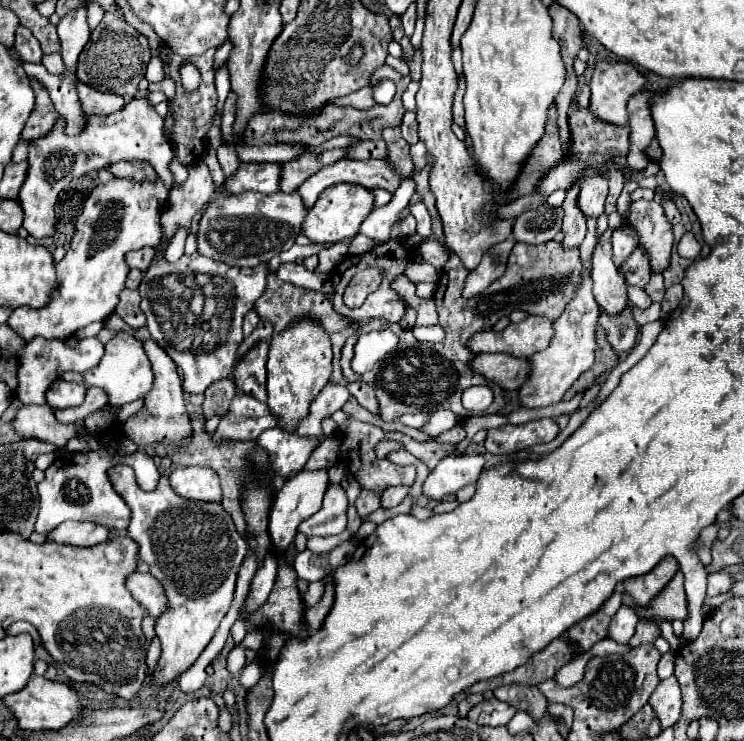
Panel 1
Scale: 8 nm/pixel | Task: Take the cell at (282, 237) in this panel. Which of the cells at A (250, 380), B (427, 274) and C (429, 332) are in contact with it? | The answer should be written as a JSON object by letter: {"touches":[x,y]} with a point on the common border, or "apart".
{"A":"apart","B":"apart","C":"apart"}

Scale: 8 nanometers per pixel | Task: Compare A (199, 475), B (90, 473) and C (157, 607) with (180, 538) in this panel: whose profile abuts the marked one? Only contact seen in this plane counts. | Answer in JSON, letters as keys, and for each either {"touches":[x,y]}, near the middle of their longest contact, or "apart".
{"A":{"touches":[187,497]},"B":{"touches":[119,493]},"C":{"touches":[163,590]}}

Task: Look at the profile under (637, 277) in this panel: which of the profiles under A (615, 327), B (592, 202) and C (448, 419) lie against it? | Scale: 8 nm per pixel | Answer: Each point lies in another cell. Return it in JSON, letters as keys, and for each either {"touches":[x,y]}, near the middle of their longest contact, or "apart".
{"A":"apart","B":"apart","C":"apart"}

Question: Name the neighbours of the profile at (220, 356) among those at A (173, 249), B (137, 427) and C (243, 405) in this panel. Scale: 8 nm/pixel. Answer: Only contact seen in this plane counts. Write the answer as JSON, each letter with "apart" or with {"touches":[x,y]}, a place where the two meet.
{"A":{"touches":[175,261]},"B":{"touches":[164,351]},"C":"apart"}

